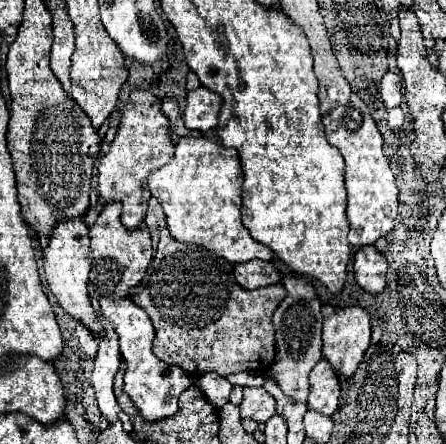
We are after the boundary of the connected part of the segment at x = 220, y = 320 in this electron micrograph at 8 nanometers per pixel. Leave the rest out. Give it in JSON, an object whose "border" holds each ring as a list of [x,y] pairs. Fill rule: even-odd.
{"border":[[[150,199],[148,213],[144,219],[150,235],[152,235],[152,247],[154,257],[150,261],[150,267],[146,271],[146,277],[142,285],[130,289],[130,299],[142,307],[154,329],[154,355],[158,355],[164,363],[178,365],[186,369],[192,377],[200,377],[202,373],[218,373],[222,377],[228,377],[232,373],[240,371],[266,371],[274,359],[274,327],[272,327],[272,313],[280,305],[282,297],[286,297],[286,289],[276,283],[268,287],[260,287],[254,291],[244,291],[232,275],[232,267],[216,257],[214,253],[188,243],[178,243],[170,237],[166,219],[162,213],[162,207],[158,199]]]}

